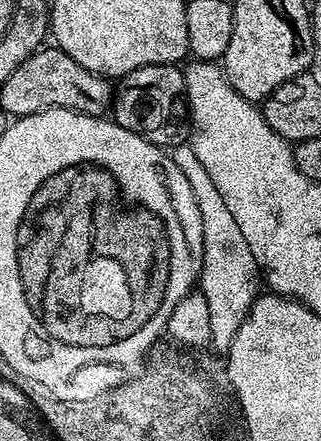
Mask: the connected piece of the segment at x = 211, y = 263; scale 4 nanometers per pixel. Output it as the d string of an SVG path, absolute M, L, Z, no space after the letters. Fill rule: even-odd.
M188 143L173 146L168 156L180 171L184 171L184 179L188 179L188 187L192 187L192 195L196 195L196 207L200 207L202 234L204 235L204 251L202 252L202 271L200 274L200 292L208 299L208 320L212 322L211 342L216 346L229 347L232 339L236 339L236 331L240 331L240 323L248 315L252 303L260 295L260 274L258 264L244 240L244 234L232 219L232 211L228 211L224 199L216 183L212 183L212 175L204 168L204 163L196 159L196 151Z

